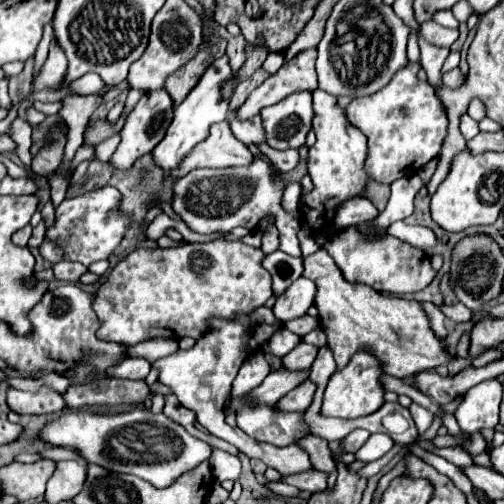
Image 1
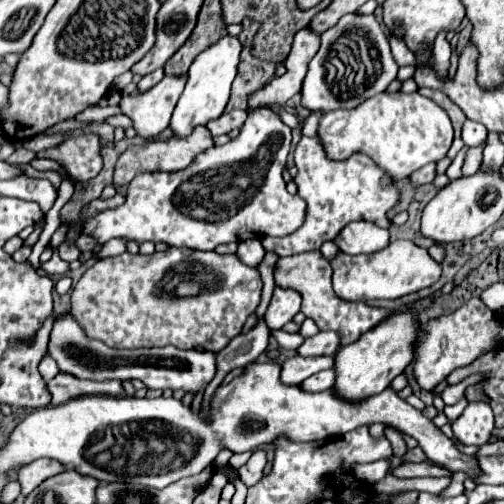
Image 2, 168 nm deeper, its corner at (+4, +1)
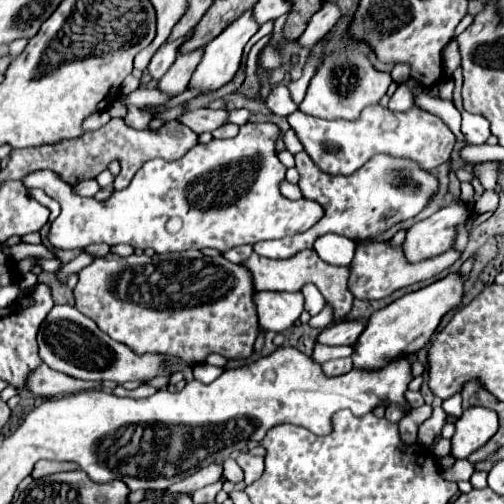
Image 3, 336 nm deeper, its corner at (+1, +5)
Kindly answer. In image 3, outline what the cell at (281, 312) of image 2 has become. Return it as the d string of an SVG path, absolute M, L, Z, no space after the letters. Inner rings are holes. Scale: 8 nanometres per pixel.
M257 292L255 304L263 330L283 332L295 324L303 312L301 292Z

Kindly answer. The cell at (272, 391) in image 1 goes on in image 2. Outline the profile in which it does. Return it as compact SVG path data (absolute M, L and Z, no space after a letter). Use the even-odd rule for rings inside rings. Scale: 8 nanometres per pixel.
M294 356L282 364L282 368L286 368L286 374L282 374L282 382L300 384L308 376L322 372L326 368L332 368L332 366L334 366L334 356L310 356L310 358Z

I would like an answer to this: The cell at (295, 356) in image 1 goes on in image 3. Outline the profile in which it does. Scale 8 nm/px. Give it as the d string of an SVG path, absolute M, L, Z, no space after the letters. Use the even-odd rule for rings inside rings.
M347 320L347 322L331 324L319 332L317 342L327 344L327 346L347 346L347 344L351 346L357 342L363 328L365 328L363 320Z

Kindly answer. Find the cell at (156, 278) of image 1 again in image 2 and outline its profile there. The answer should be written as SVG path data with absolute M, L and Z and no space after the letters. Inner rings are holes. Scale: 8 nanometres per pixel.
M168 248L164 252L154 252L150 256L142 256L142 254L120 254L120 256L112 256L112 258L104 258L104 260L98 260L92 268L88 268L82 278L78 280L78 284L74 286L72 290L72 310L70 314L80 322L80 326L86 330L86 334L90 338L98 338L102 340L104 344L112 346L112 348L154 348L154 346L176 346L176 348L184 348L184 350L192 350L192 348L202 348L202 350L208 350L208 352L220 352L222 348L228 346L228 342L238 336L242 332L242 326L246 322L246 318L250 314L254 314L256 306L260 304L260 294L262 294L262 280L260 280L260 274L256 268L250 268L246 264L242 264L236 254L228 254L228 256L222 256L222 254L216 254L216 252L196 252L196 250L190 250L190 248Z

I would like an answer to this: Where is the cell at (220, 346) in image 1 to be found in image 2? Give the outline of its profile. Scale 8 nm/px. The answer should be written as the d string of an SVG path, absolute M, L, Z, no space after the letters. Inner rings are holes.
M64 314L54 320L50 344L50 358L56 360L58 370L84 380L142 380L148 388L184 388L186 392L202 390L216 374L216 354L204 350L180 350L176 346L164 348L140 348L140 350L118 350L110 348L100 340L88 338L72 314Z

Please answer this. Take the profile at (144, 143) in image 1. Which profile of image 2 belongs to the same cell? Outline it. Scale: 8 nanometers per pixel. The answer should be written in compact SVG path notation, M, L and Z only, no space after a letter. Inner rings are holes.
M164 76L148 92L122 96L120 108L126 116L134 120L134 128L142 138L154 138L170 124L172 110L184 90L184 76Z

